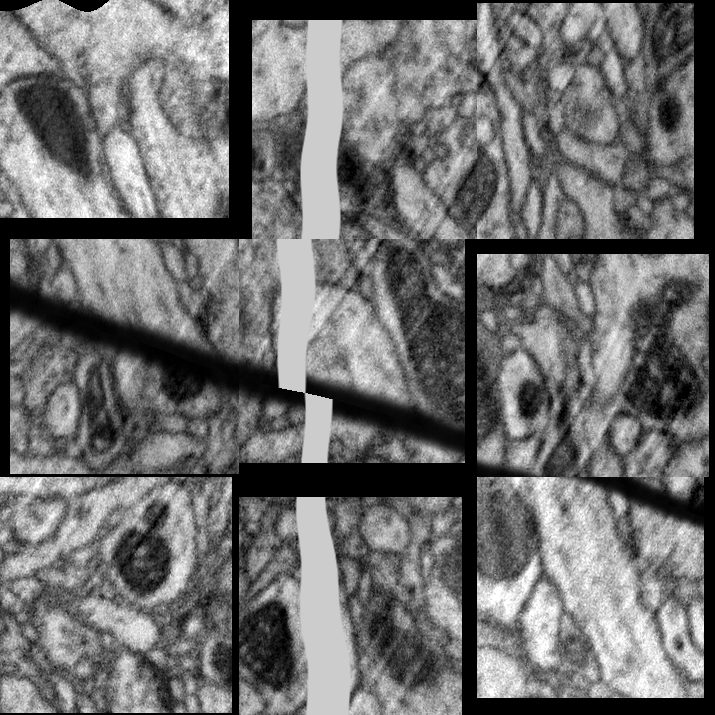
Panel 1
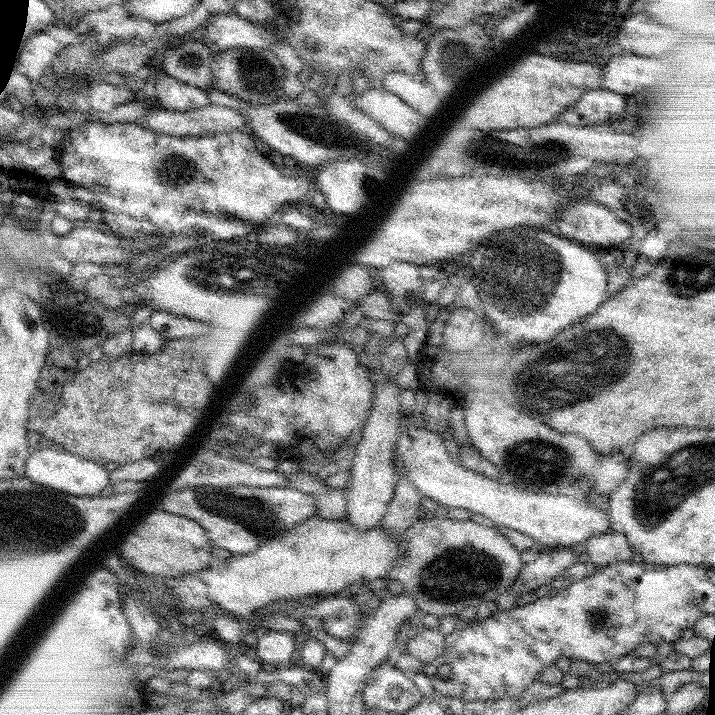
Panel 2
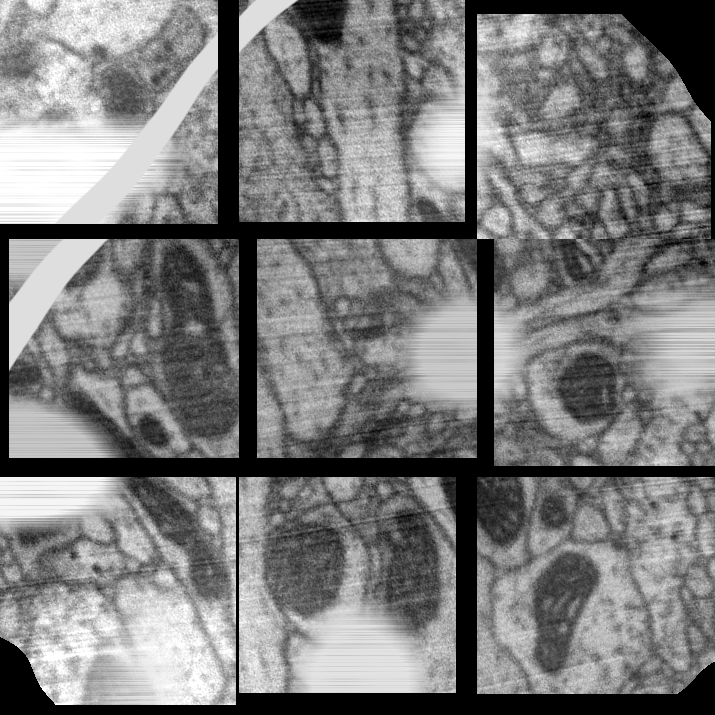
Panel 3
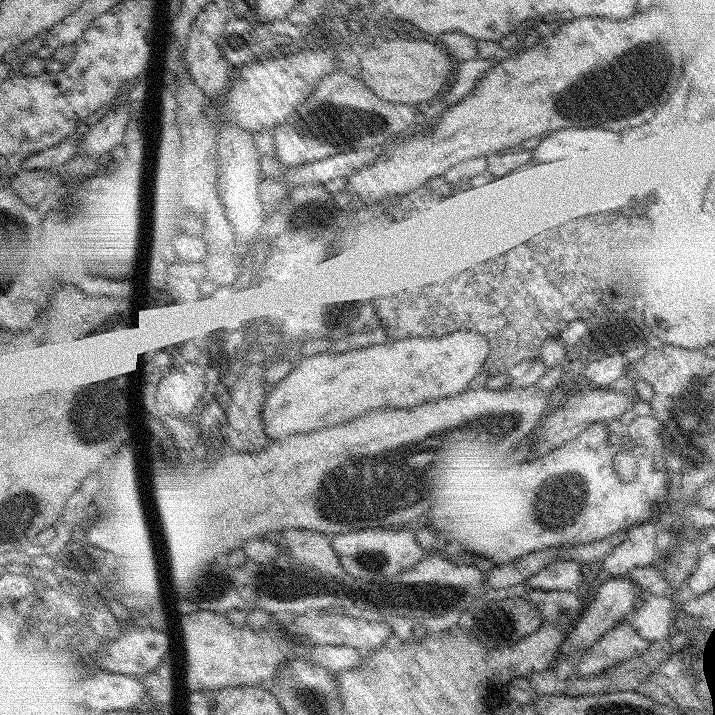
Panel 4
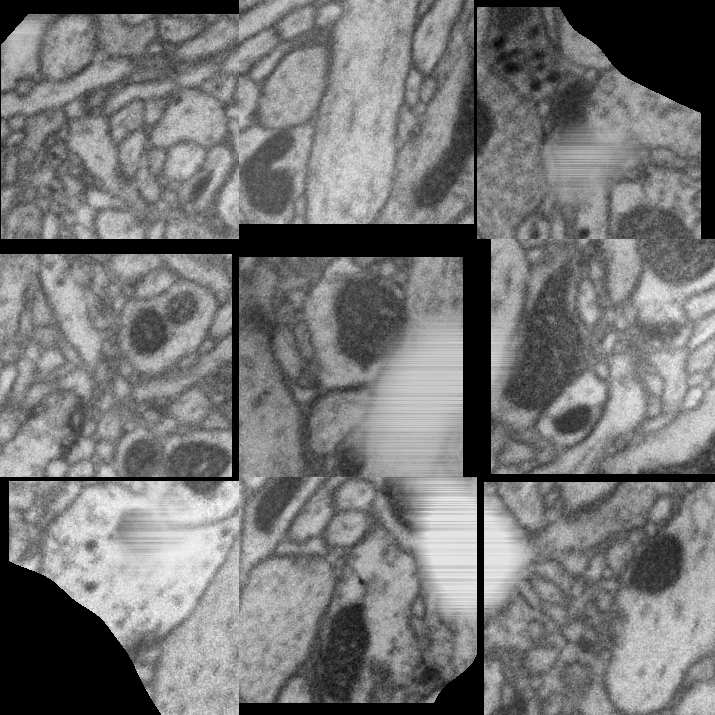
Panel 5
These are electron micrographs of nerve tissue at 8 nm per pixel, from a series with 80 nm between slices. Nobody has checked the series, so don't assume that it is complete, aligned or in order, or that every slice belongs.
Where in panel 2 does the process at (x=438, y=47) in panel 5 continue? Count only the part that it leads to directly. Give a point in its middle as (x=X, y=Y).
(x=56, y=468)

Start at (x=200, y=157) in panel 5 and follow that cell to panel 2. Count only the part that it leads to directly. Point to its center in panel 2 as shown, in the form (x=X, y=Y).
(x=275, y=650)

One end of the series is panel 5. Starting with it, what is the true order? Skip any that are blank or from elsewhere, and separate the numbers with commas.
5, 1, 3, 4, 2

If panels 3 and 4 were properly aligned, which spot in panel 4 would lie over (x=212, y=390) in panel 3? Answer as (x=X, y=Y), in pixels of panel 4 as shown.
(x=358, y=481)

